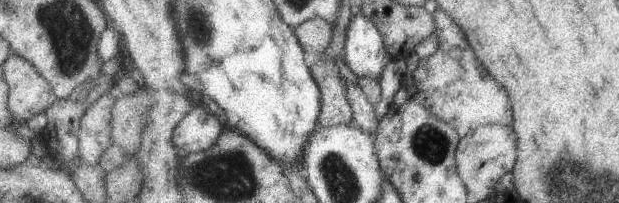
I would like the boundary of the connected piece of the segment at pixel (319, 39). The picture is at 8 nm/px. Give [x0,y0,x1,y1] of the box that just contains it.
[294,18,334,60]

